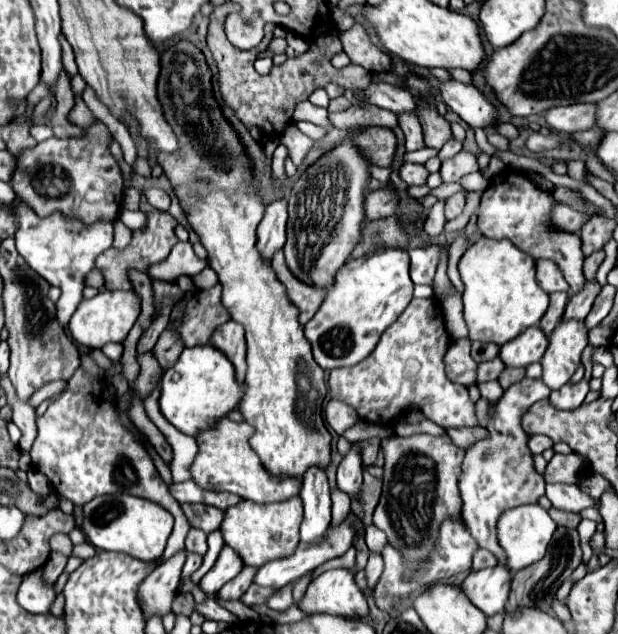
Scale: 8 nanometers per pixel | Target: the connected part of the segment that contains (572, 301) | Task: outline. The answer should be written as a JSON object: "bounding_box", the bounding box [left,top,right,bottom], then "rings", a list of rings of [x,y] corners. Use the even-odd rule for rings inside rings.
{"bounding_box":[564,279,602,319],"rings":[[[592,279],[592,281],[586,281],[584,283],[584,291],[578,291],[576,295],[572,295],[568,299],[568,305],[566,305],[566,311],[564,311],[564,319],[586,319],[596,295],[600,293],[602,285]]]}

